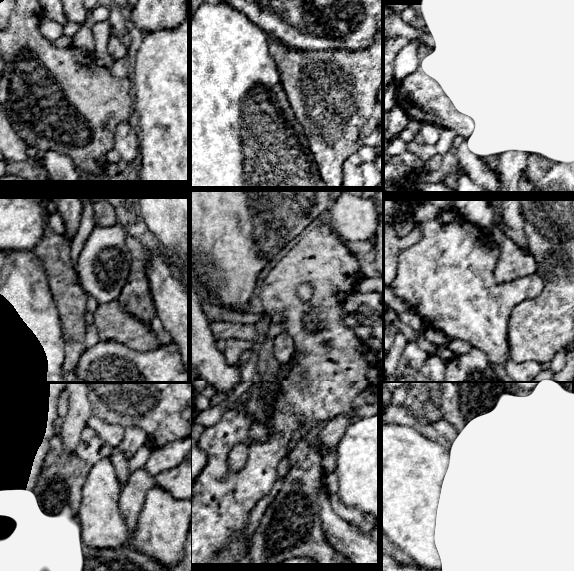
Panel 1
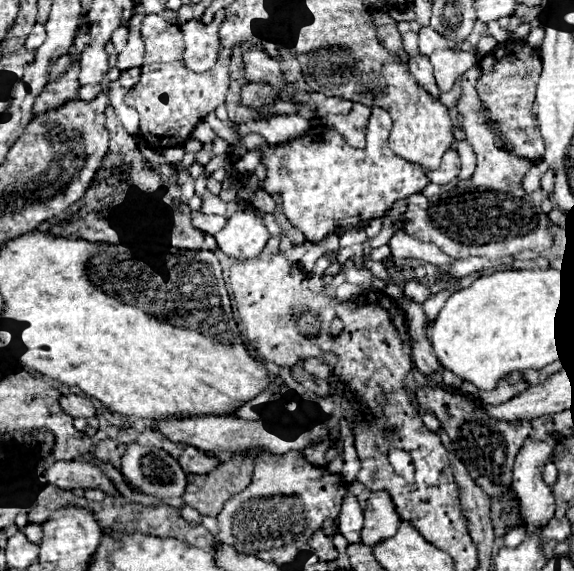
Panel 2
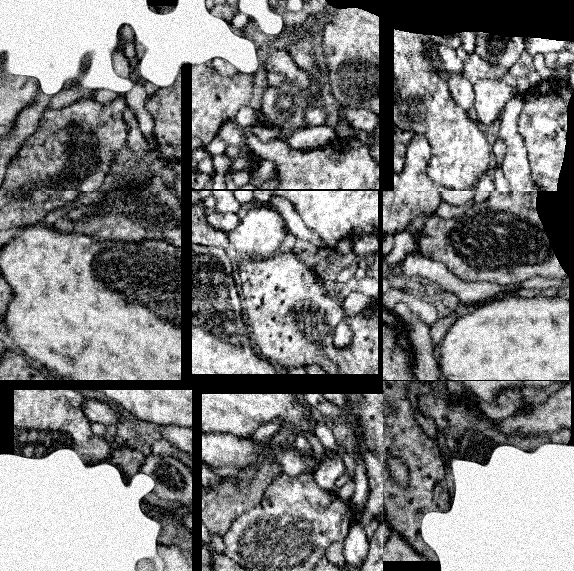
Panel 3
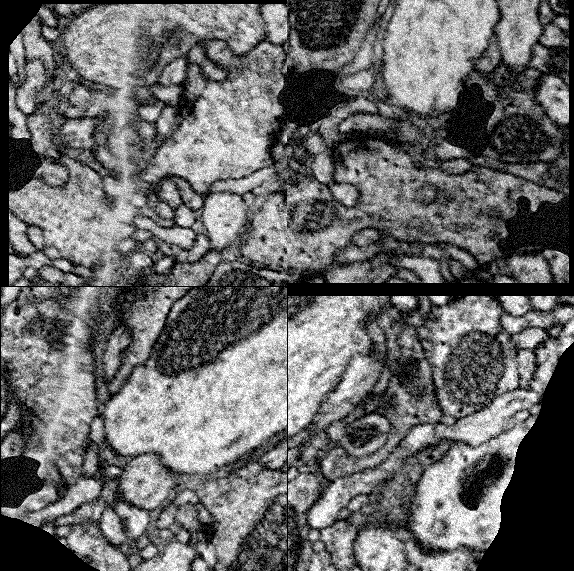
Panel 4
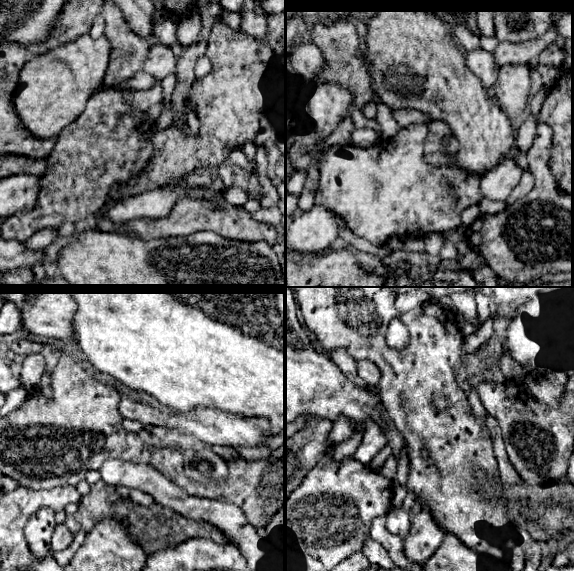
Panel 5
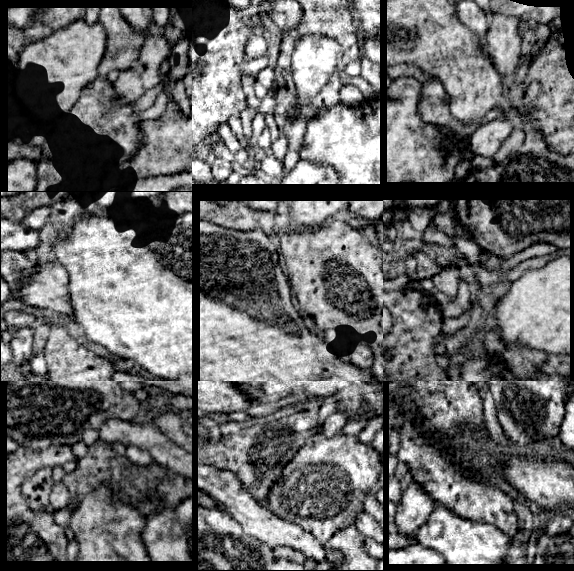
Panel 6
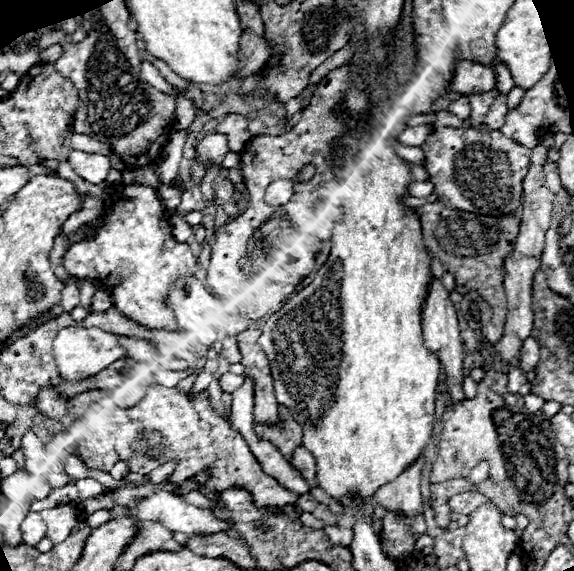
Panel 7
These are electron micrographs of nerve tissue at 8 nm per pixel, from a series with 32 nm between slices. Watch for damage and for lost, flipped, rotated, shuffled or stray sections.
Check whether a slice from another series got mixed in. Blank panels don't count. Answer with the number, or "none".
none

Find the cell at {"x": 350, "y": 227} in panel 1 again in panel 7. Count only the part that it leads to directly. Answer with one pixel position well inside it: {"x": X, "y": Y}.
{"x": 192, "y": 306}

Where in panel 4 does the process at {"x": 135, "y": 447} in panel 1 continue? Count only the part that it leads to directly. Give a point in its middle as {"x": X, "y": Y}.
{"x": 531, "y": 337}

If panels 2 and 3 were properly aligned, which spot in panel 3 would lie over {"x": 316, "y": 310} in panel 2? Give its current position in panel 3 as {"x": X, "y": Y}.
{"x": 323, "y": 316}

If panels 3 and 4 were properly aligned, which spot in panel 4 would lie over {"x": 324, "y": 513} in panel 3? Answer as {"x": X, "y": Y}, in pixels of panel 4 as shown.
{"x": 470, "y": 314}

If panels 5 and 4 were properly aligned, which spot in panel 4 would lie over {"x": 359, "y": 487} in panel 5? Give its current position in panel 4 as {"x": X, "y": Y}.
{"x": 465, "y": 318}

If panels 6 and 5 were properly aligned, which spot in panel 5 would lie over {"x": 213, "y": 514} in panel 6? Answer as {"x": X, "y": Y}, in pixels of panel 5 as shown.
{"x": 216, "y": 548}

